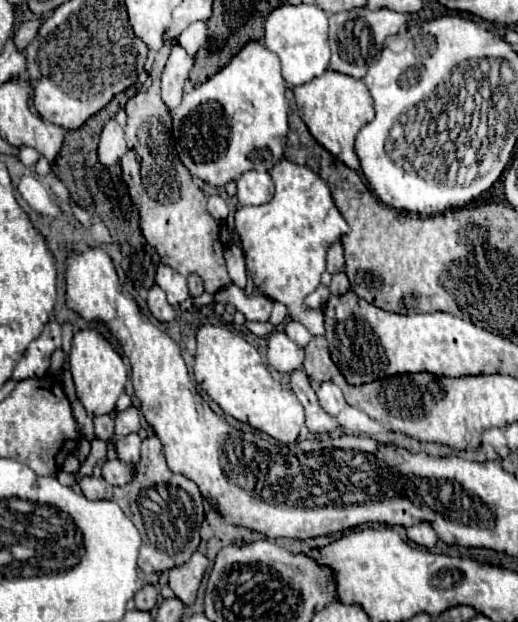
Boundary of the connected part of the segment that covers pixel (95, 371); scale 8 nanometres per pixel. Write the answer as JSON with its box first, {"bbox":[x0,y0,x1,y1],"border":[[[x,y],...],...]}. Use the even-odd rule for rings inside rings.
{"bbox":[70,329,128,417],"border":[[[94,329],[78,331],[74,335],[72,351],[70,351],[70,373],[72,373],[72,379],[74,379],[78,401],[84,405],[84,409],[90,417],[112,413],[120,393],[124,391],[124,383],[128,379],[128,371],[126,371],[122,357]]]}

